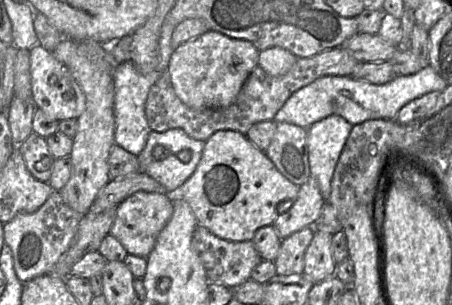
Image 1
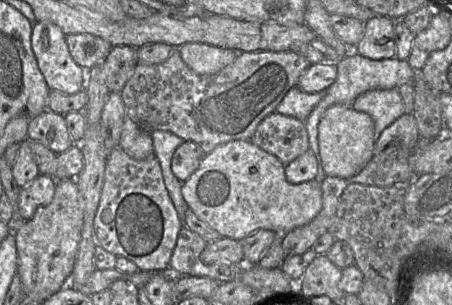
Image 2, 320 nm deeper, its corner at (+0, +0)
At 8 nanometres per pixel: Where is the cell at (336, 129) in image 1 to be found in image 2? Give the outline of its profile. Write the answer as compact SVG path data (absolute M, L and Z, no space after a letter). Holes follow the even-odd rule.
M350 47L351 51L342 58L337 66L337 78L335 82L327 88L321 101L316 105L308 118L305 126L308 133L310 149L314 153L317 161L317 175L315 181L321 183L326 177L319 153L318 125L325 111L336 104L352 106L354 100L362 93L370 90L398 88L405 83L413 83L417 71L413 70L407 60L399 60L396 57L391 59L372 60L355 52L355 47Z

